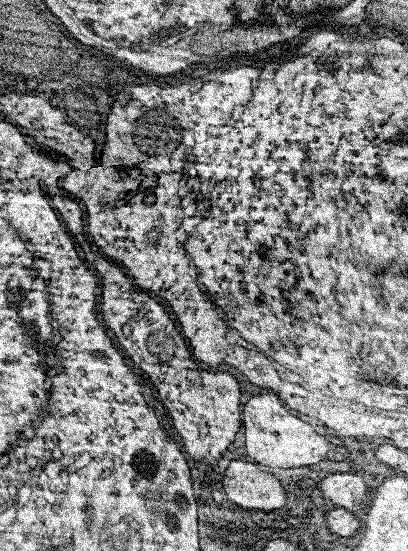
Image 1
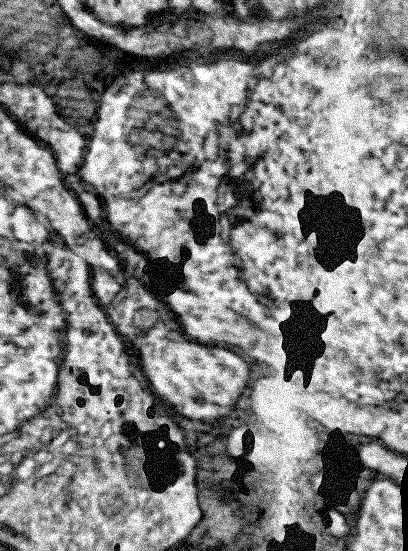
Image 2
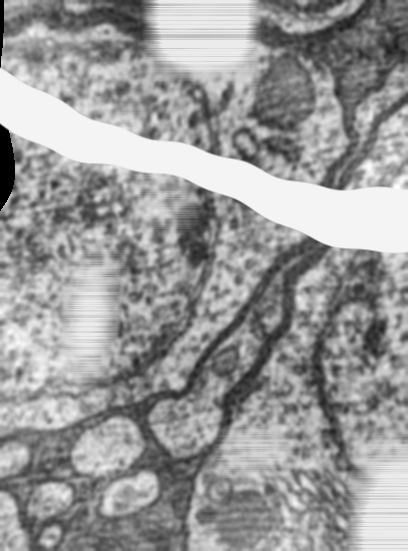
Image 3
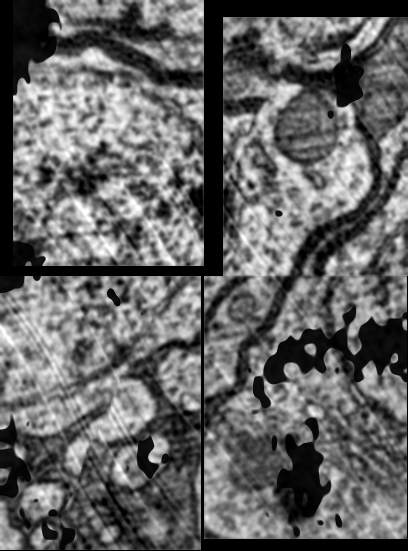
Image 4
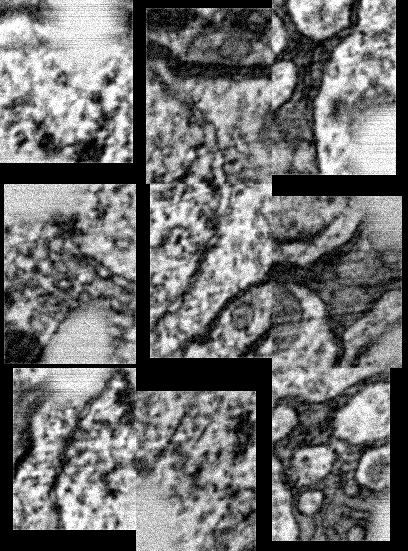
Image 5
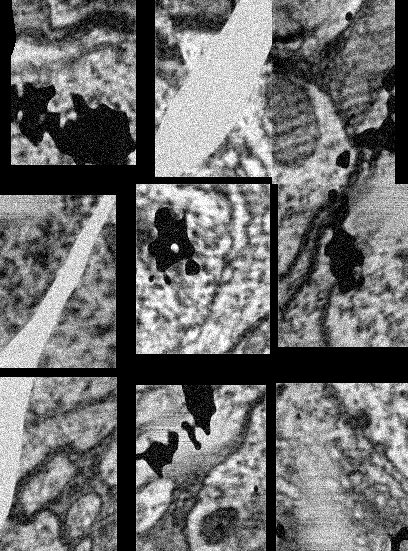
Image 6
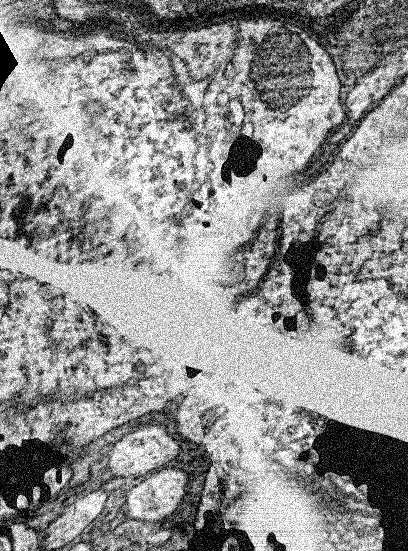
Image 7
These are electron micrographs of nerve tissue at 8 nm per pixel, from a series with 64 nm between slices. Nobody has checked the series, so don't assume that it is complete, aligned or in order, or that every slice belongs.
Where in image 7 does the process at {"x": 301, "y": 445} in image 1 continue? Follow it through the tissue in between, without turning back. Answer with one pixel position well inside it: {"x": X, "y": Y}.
{"x": 139, "y": 453}

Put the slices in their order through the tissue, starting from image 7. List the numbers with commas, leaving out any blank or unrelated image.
7, 6, 5, 4, 3, 2, 1

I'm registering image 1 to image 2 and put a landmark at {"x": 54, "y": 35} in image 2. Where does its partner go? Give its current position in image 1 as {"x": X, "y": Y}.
{"x": 49, "y": 45}

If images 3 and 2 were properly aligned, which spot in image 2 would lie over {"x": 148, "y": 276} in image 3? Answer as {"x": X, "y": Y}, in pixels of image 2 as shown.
{"x": 286, "y": 237}

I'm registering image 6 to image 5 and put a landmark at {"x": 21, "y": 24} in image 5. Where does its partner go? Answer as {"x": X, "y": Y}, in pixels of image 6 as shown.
{"x": 24, "y": 46}

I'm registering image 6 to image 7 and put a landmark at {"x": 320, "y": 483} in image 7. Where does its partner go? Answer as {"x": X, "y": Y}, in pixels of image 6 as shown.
{"x": 371, "y": 501}

